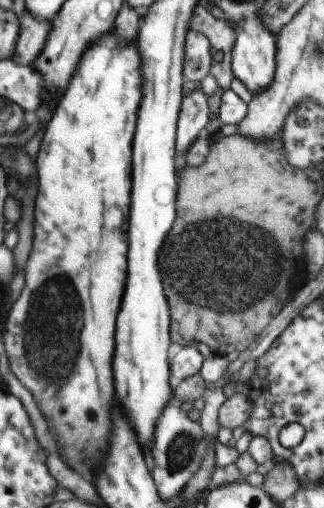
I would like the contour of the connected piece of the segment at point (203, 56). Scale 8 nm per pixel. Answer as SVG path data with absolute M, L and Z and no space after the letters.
M188 29L184 43L183 78L200 84L209 75L211 44L200 31Z

